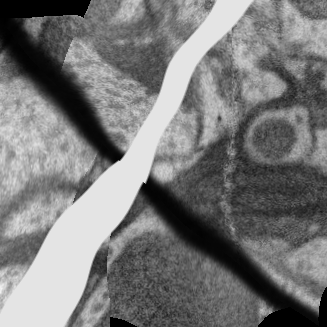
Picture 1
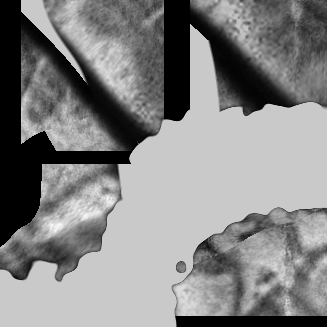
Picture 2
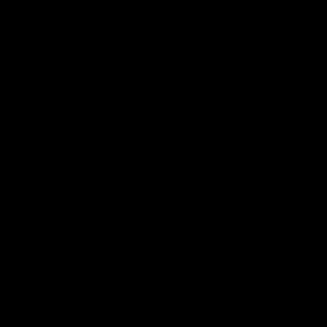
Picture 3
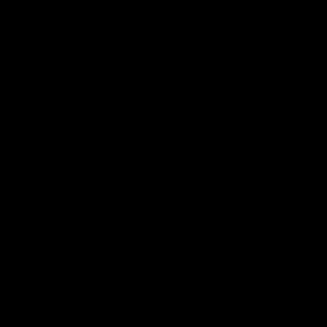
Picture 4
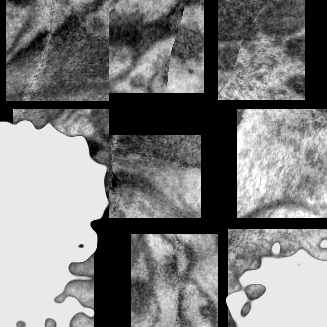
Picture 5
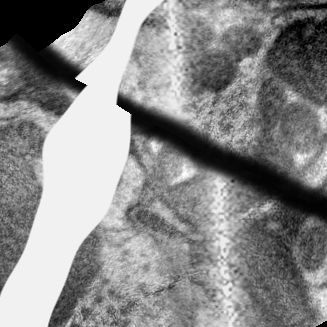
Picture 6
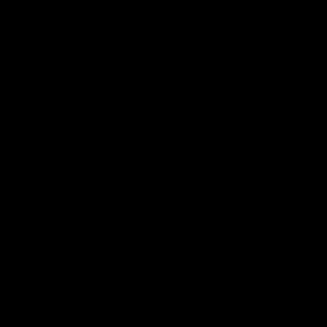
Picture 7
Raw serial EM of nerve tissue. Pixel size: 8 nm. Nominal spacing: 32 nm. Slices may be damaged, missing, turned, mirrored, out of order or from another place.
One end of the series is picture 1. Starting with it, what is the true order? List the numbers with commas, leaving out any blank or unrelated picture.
1, 2, 6, 5

